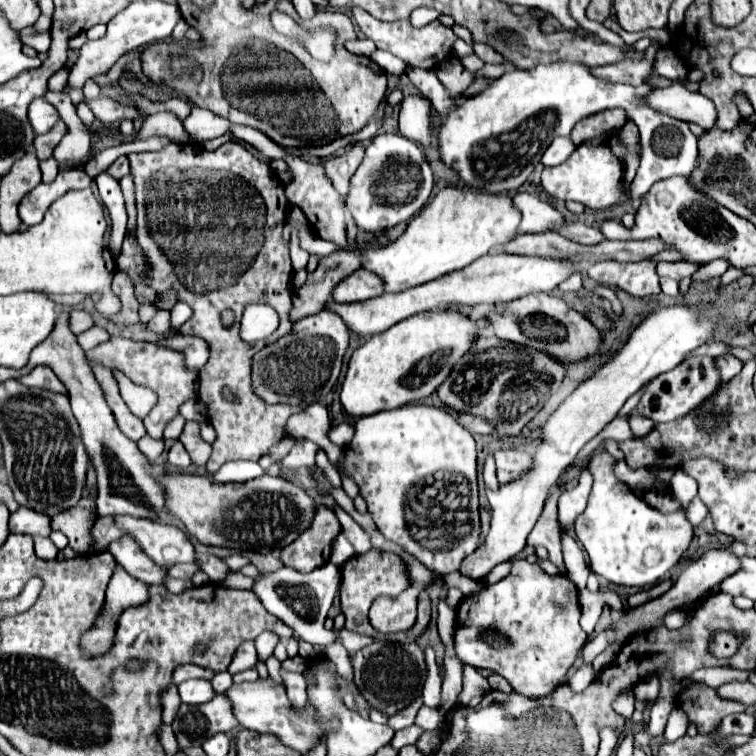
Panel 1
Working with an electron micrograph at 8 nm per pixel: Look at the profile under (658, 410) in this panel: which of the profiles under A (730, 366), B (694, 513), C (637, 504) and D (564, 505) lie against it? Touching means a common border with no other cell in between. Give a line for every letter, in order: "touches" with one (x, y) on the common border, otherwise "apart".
A: touches (719, 371)
B: apart
C: apart
D: apart

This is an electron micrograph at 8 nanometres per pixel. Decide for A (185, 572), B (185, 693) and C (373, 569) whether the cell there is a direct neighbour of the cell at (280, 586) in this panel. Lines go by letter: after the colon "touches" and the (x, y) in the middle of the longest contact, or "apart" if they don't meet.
A: apart
B: apart
C: touches (340, 579)

